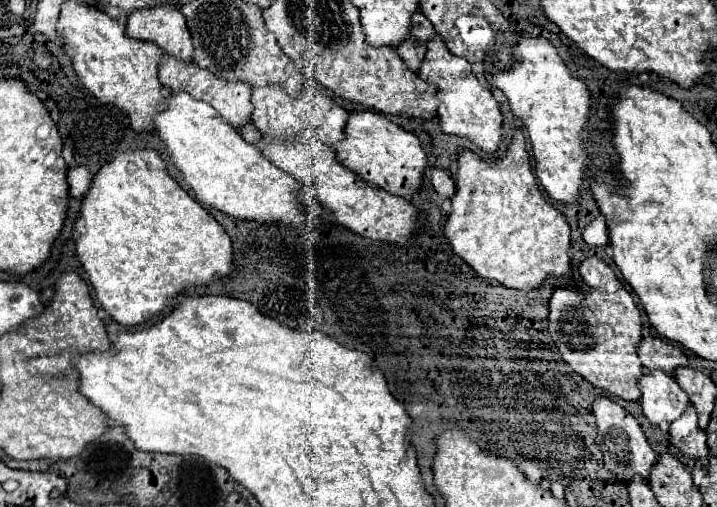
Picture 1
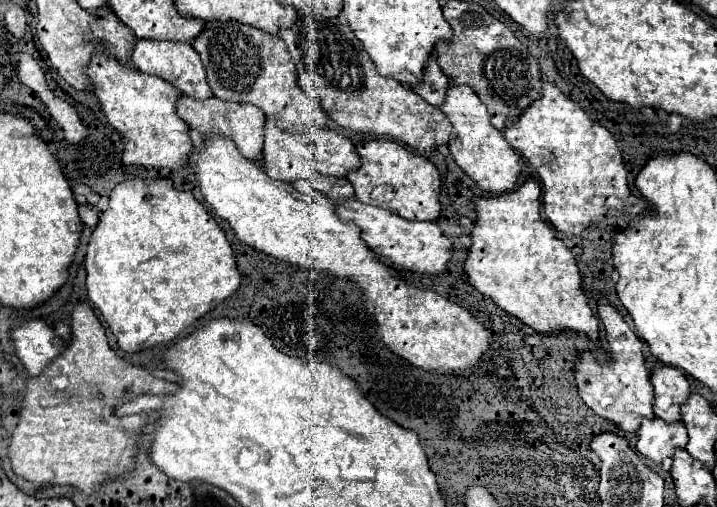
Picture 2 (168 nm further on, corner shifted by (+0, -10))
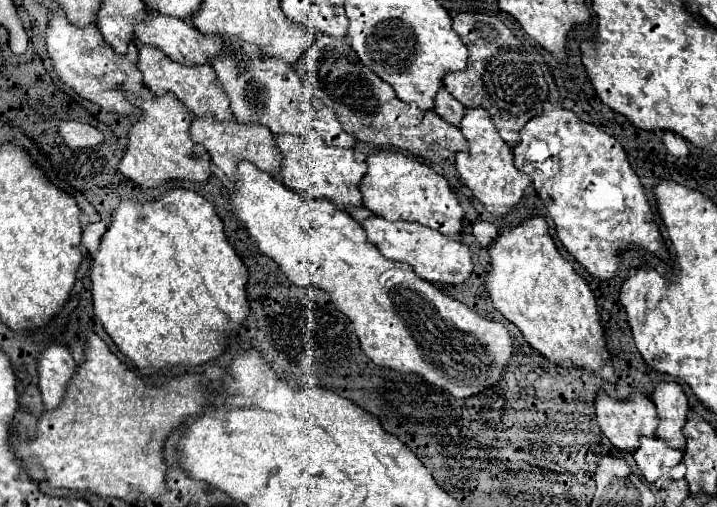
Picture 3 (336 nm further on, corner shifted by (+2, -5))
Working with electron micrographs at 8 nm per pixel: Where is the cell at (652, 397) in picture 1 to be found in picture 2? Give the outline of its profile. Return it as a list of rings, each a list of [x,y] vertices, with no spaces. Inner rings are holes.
[[[648,418],[638,430],[636,450],[654,462],[664,462],[664,458],[672,458],[674,448],[684,448],[688,442],[688,432],[684,422],[664,424],[664,420]]]

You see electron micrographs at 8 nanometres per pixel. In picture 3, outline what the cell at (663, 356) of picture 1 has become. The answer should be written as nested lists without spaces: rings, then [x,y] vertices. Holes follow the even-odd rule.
[[[660,383],[652,395],[652,401],[658,409],[660,427],[656,435],[666,439],[670,447],[684,451],[686,439],[682,435],[682,427],[688,421],[688,399],[678,383]]]

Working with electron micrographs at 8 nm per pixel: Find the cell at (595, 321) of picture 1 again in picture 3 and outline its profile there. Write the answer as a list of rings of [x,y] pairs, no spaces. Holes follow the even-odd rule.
[[[604,391],[598,393],[596,419],[598,419],[602,433],[608,437],[612,447],[618,451],[632,451],[634,453],[638,449],[640,437],[656,437],[656,427],[658,427],[656,407],[648,397],[638,395],[638,393],[634,393],[632,399],[626,399],[626,401],[610,399]]]

